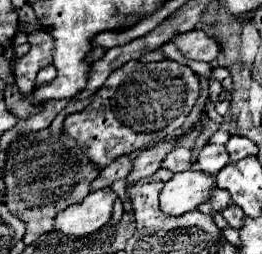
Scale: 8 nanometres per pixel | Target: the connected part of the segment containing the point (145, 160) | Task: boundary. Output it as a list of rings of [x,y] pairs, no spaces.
[[[171,139],[171,141],[163,141],[163,143],[157,143],[155,147],[151,149],[145,149],[141,151],[141,155],[137,157],[137,161],[133,163],[133,173],[129,173],[127,177],[127,183],[139,179],[139,177],[147,177],[147,175],[153,175],[159,167],[161,167],[161,159],[165,159],[165,155],[177,145],[177,139]]]

